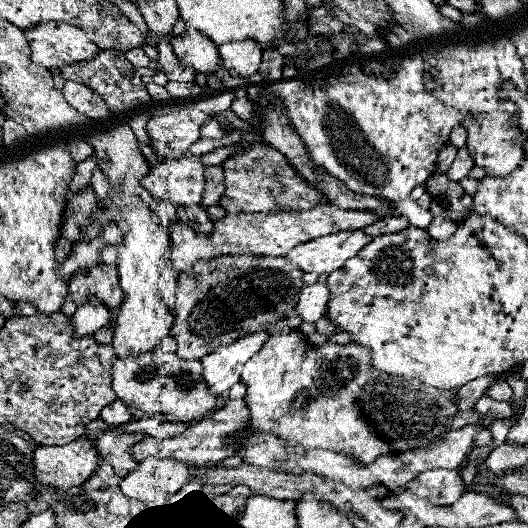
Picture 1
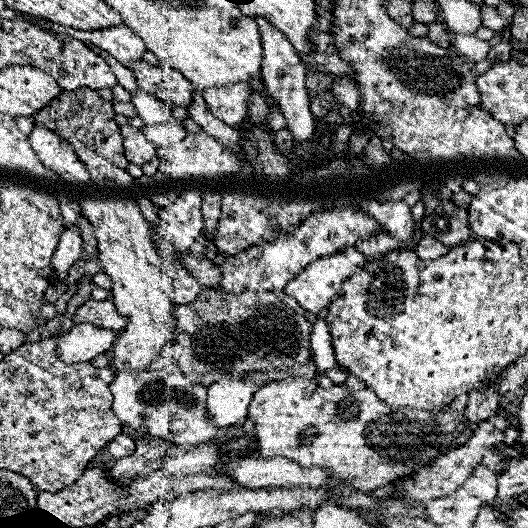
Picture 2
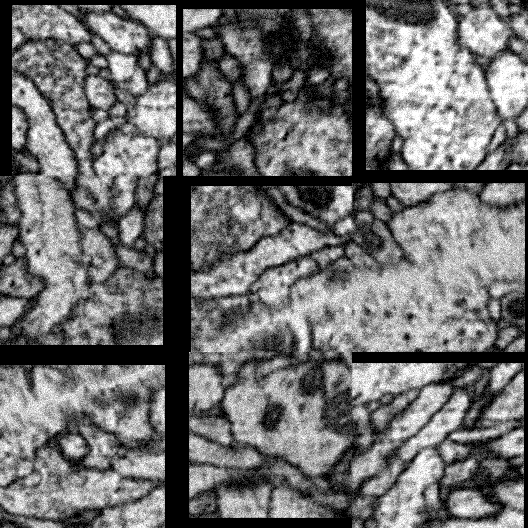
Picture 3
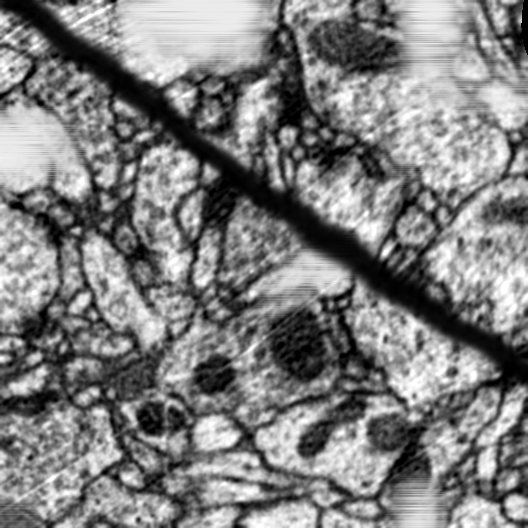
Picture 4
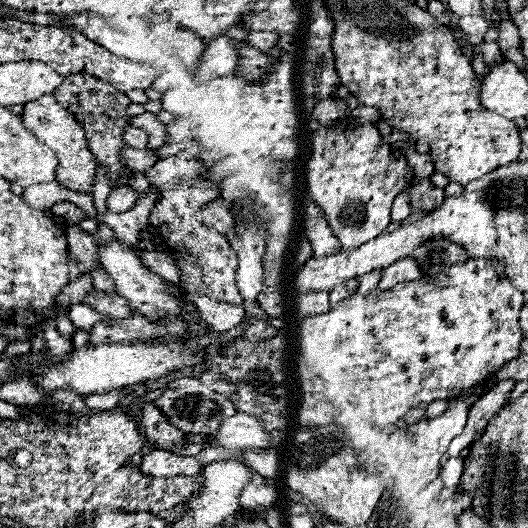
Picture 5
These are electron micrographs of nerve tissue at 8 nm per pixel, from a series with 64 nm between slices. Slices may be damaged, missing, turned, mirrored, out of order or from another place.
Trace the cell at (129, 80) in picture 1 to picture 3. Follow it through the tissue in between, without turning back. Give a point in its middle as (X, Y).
(57, 70)

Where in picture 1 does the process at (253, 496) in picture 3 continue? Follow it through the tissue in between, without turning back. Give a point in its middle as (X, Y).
(269, 523)

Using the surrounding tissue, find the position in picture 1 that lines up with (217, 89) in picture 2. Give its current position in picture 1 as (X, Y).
(233, 41)

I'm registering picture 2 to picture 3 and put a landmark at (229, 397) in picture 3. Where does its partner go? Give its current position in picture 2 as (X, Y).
(255, 415)

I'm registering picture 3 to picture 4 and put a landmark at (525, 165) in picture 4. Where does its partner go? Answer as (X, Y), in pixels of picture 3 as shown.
(500, 162)

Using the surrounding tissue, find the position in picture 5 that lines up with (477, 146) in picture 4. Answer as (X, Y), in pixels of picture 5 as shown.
(487, 135)

